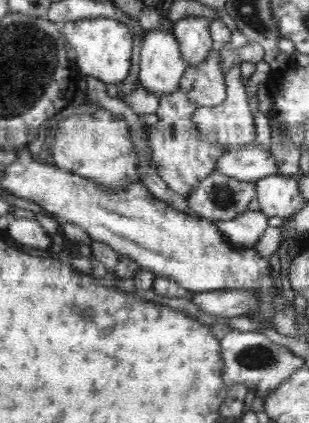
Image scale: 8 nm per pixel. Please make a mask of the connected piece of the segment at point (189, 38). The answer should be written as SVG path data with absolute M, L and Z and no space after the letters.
M186 16L174 20L173 32L187 66L197 66L210 53L213 38L209 33L209 26L213 20L205 16Z

